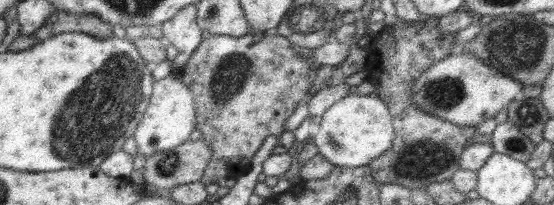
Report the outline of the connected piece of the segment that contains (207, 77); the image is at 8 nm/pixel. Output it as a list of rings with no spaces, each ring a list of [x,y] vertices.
[[[277,31],[253,32],[241,37],[212,34],[204,39],[199,50],[182,70],[181,80],[196,95],[198,129],[214,151],[214,158],[201,180],[204,184],[220,182],[220,178],[227,177],[228,170],[232,174],[232,168],[238,164],[242,166],[246,158],[254,158],[269,136],[282,136],[287,131],[288,119],[311,98],[310,90],[318,83],[312,82],[310,78],[312,62],[296,52],[294,45],[287,36]]]

